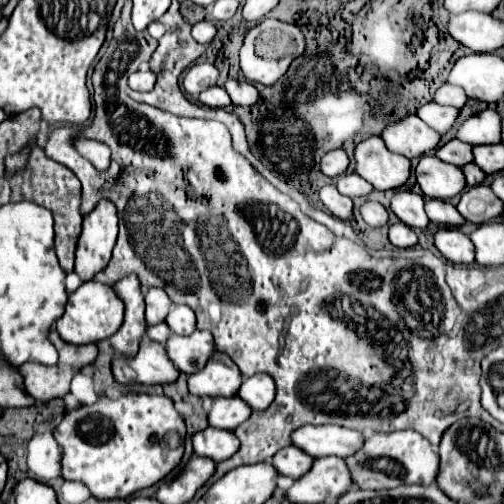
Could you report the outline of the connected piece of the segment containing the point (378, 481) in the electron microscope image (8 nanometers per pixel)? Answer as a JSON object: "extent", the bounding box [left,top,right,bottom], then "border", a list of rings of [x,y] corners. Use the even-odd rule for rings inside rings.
{"extent":[345,430,437,490],"border":[[[399,430],[399,432],[375,432],[367,436],[359,452],[345,458],[345,464],[351,472],[353,484],[367,490],[393,488],[399,484],[421,484],[429,486],[435,480],[437,472],[437,450],[435,446],[423,438],[415,430]]]}

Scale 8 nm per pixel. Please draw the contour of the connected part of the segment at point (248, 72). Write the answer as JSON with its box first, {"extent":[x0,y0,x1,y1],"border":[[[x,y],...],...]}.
{"extent":[239,18,305,86],"border":[[[267,18],[247,32],[245,42],[239,50],[243,76],[251,82],[261,82],[261,84],[269,86],[269,84],[277,82],[283,76],[283,72],[287,72],[291,60],[295,60],[297,56],[303,54],[303,48],[305,48],[305,40],[297,26],[285,24],[275,18]]]}

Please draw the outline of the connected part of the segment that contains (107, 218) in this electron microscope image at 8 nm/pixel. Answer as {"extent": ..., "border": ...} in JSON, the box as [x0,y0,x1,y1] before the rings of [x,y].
{"extent":[75,200,117,282],"border":[[[99,200],[93,212],[83,218],[83,232],[77,242],[75,272],[87,282],[103,270],[117,240],[117,208],[111,200]]]}

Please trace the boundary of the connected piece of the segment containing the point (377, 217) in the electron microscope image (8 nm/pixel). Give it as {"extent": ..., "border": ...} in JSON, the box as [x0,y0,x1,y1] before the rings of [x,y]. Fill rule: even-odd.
{"extent":[359,202,389,226],"border":[[[365,202],[359,212],[369,226],[385,226],[389,220],[389,212],[379,202]]]}

